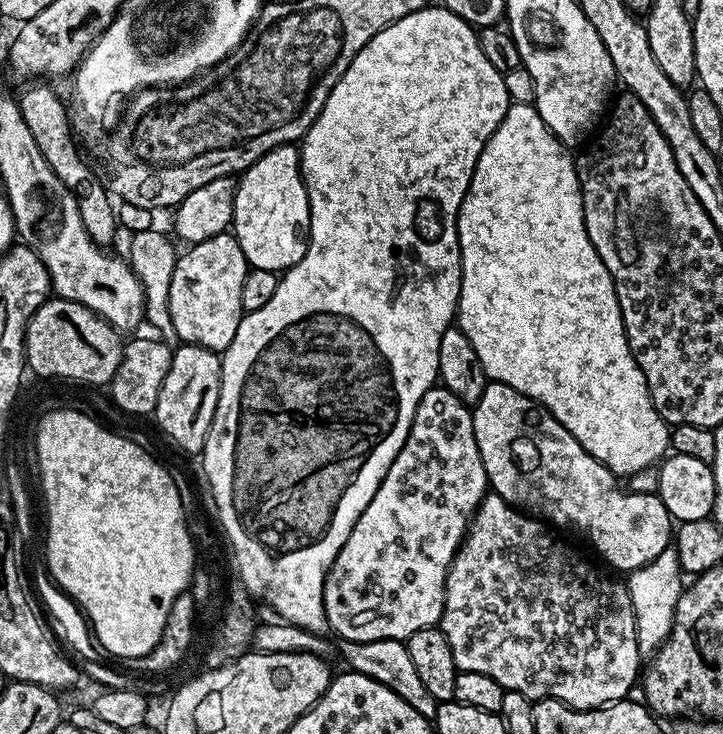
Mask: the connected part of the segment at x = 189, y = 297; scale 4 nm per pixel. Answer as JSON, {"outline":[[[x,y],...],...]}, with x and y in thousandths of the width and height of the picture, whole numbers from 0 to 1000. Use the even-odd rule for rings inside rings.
{"outline":[[[320,315],[296,319],[285,330],[274,330],[243,350],[235,383],[234,425],[243,451],[242,462],[272,469],[292,480],[307,482],[324,466],[332,435],[340,429],[335,417],[335,384],[346,364],[335,335],[329,335]]]}

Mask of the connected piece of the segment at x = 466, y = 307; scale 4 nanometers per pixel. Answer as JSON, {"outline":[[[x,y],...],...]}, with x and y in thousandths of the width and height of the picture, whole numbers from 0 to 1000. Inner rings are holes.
{"outline":[[[704,140],[700,161],[694,161],[689,177],[678,183],[661,215],[661,226],[656,226],[650,253],[633,286],[631,312],[636,331],[636,414],[631,420],[631,436],[639,455],[650,460],[650,471],[656,471],[661,493],[667,493],[667,504],[674,510],[676,519],[698,523],[734,545],[743,545],[750,554],[763,563],[766,569],[772,569],[772,575],[777,575],[777,580],[783,580],[783,586],[788,586],[788,591],[794,591],[794,597],[799,597],[802,606],[817,621],[827,624],[827,629],[838,634],[853,651],[864,651],[863,649],[874,649],[902,631],[906,634],[925,614],[927,583],[918,576],[910,559],[905,559],[893,515],[882,493],[877,493],[877,482],[869,470],[860,439],[860,422],[855,417],[855,401],[849,395],[844,368],[838,368],[833,351],[827,351],[827,341],[822,341],[811,319],[805,259],[797,236],[798,219],[786,207],[790,206],[758,176],[755,166],[750,166],[740,140]]]}

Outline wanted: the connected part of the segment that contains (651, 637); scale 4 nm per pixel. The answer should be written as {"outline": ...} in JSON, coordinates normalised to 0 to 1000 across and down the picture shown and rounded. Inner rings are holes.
{"outline":[[[929,744],[905,760],[903,766],[867,783],[866,794],[873,824],[877,826],[878,858],[887,892],[903,892],[924,871],[938,815],[946,802],[943,789],[946,782],[941,772],[939,757]]]}

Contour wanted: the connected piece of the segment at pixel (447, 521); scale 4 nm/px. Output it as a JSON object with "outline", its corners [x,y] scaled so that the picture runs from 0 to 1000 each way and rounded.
{"outline":[[[599,526],[578,548],[573,575],[567,580],[556,613],[550,613],[550,624],[545,624],[539,640],[534,640],[534,651],[528,651],[528,662],[523,662],[517,678],[512,678],[512,689],[506,689],[506,695],[501,695],[495,711],[490,711],[490,722],[484,722],[484,733],[479,733],[479,744],[473,744],[473,749],[467,749],[459,772],[454,775],[454,783],[448,787],[448,824],[451,826],[455,857],[461,862],[465,860],[470,865],[472,873],[488,872],[491,877],[510,877],[519,872],[563,873],[564,866],[578,858],[604,854],[609,849],[609,839],[614,835],[614,800],[625,762],[629,760],[631,751],[640,741],[657,695],[675,669],[672,640],[667,635],[667,624],[661,619],[661,602],[656,597],[653,556],[639,549],[618,529]]]}

